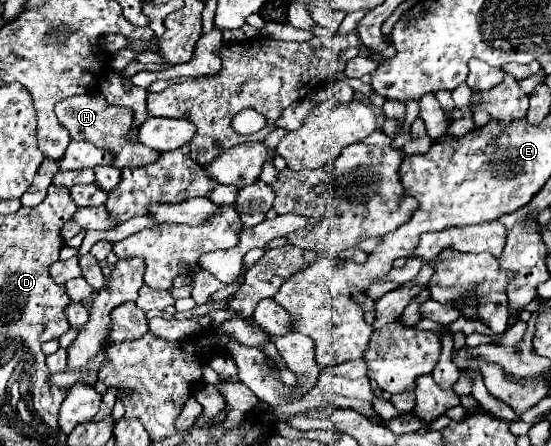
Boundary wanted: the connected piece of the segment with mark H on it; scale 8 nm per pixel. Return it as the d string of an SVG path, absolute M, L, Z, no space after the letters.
M87 93L87 95L75 95L55 105L55 115L59 123L71 133L71 139L75 141L89 141L101 149L109 149L113 153L113 165L123 167L141 167L157 161L159 153L155 149L149 149L141 143L129 141L131 131L135 129L135 111L129 107L117 107L109 105L103 93Z

